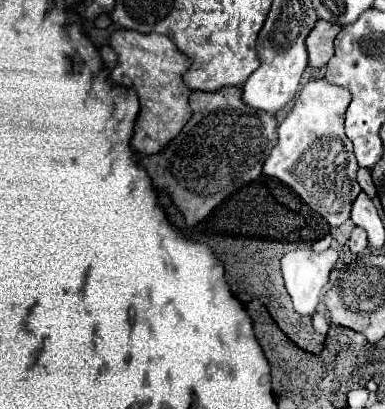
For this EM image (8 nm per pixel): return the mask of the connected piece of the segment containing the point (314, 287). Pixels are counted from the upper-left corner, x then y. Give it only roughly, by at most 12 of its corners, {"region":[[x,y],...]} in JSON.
{"region":[[290,251],[282,275],[294,311],[312,315],[338,259]]}

